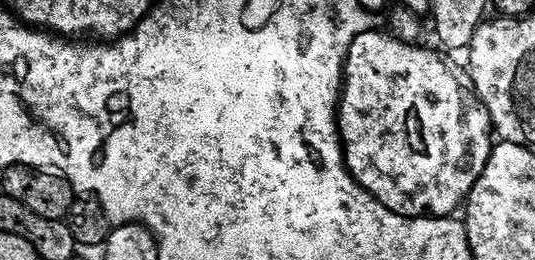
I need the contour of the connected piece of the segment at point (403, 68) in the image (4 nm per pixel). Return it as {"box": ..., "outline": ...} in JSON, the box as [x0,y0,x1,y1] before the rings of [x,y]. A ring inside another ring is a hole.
{"box":[338,30,494,216],"outline":[[[371,30],[358,34],[354,42],[350,42],[348,53],[344,59],[344,78],[340,103],[338,105],[338,127],[340,139],[344,145],[344,165],[348,167],[349,174],[365,188],[370,195],[378,198],[382,206],[399,216],[451,216],[463,205],[468,198],[468,191],[478,182],[478,174],[482,174],[482,166],[486,166],[486,158],[490,158],[494,143],[492,119],[484,109],[480,97],[467,83],[460,81],[460,76],[439,56],[428,48],[419,48],[419,43],[408,43],[387,31]]]}

